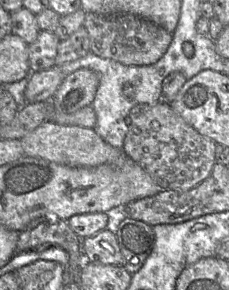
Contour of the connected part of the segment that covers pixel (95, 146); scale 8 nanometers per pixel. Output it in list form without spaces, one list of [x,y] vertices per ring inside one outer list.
[[[45,121],[32,132],[20,139],[25,156],[42,158],[69,167],[96,167],[114,163],[124,153],[105,142],[93,128],[59,125]]]

